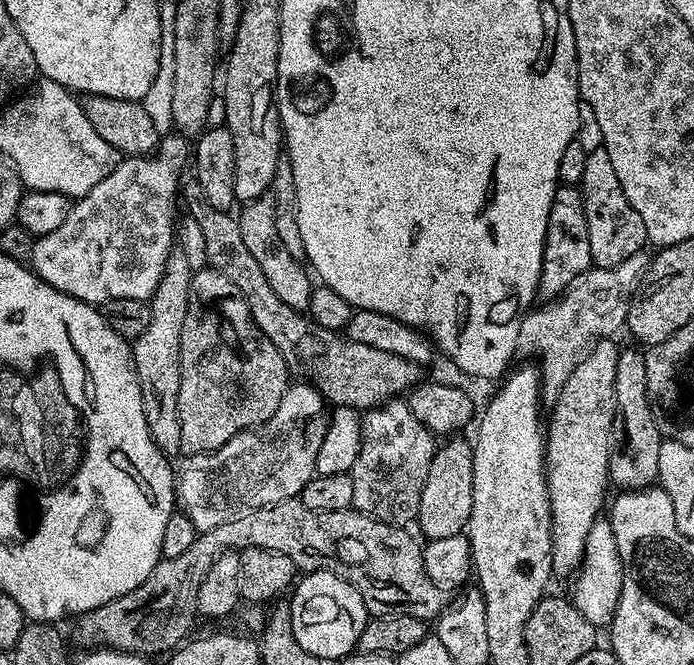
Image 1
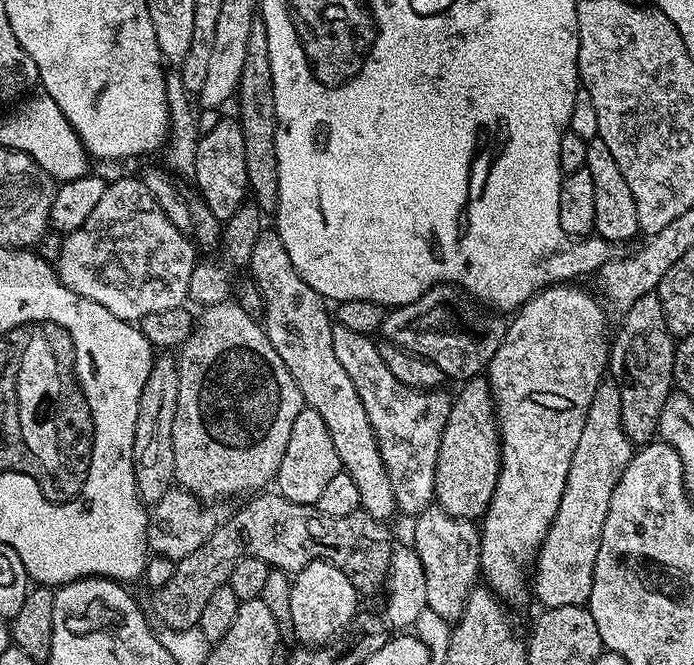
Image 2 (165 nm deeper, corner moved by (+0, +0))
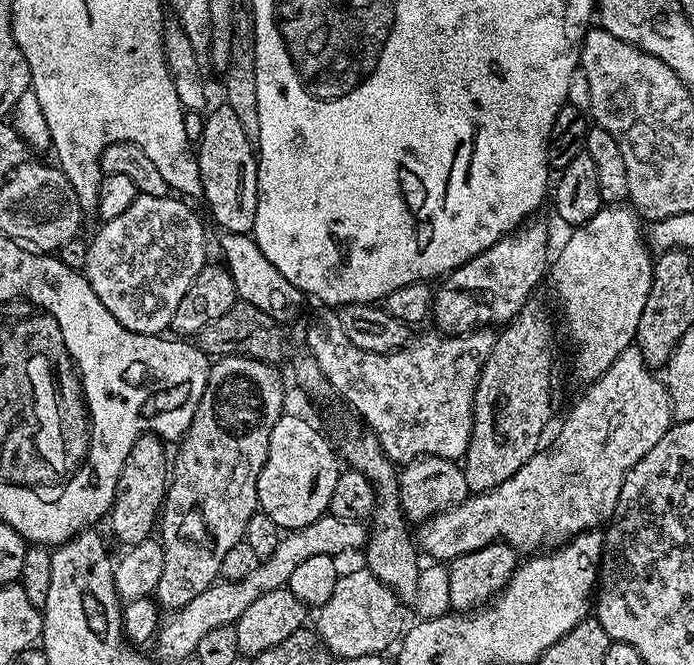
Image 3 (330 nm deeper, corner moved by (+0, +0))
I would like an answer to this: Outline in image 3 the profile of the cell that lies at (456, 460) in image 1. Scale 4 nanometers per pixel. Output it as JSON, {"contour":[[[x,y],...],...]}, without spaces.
{"contour":[[[529,300],[513,320],[496,332],[494,346],[480,371],[472,407],[472,437],[462,461],[469,493],[489,492],[494,486],[502,486],[510,474],[518,474],[529,458],[540,451],[540,435],[552,420],[552,332],[548,329],[548,312],[538,300]]]}

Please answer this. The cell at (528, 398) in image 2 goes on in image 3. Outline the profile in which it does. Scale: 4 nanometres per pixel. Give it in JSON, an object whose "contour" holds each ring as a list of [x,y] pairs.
{"contour":[[[628,206],[601,207],[600,212],[594,214],[594,218],[590,218],[584,224],[575,225],[569,232],[572,233],[569,234],[568,241],[561,246],[560,253],[557,256],[555,253],[554,259],[551,261],[546,273],[546,284],[552,287],[552,296],[556,299],[557,306],[560,307],[560,320],[564,323],[564,332],[568,335],[569,342],[572,343],[572,372],[581,380],[581,385],[587,386],[592,381],[597,380],[602,374],[606,374],[606,370],[616,361],[618,354],[622,354],[622,350],[633,347],[636,331],[638,330],[638,321],[642,319],[642,306],[646,306],[646,298],[650,298],[650,282],[652,281],[652,265],[654,260],[650,255],[645,233],[642,231],[641,217]]]}

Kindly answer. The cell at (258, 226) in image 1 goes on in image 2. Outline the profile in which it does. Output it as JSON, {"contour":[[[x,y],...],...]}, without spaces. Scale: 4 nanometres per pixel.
{"contour":[[[275,230],[261,231],[258,242],[254,242],[254,254],[250,258],[248,268],[251,279],[256,281],[256,287],[260,290],[264,333],[278,350],[278,358],[286,362],[286,370],[290,370],[305,405],[316,410],[322,422],[326,424],[326,430],[330,432],[330,439],[334,442],[334,450],[338,450],[341,469],[348,472],[358,486],[361,509],[367,516],[373,516],[376,520],[391,521],[391,516],[397,515],[398,512],[394,490],[390,487],[390,478],[386,475],[386,468],[370,426],[370,418],[366,418],[366,408],[362,406],[362,398],[358,398],[358,390],[354,390],[354,382],[350,382],[350,374],[346,374],[342,362],[338,362],[338,357],[334,354],[332,337],[334,320],[330,315],[329,305],[324,297],[318,295],[302,279],[298,270],[294,270],[294,262],[290,262],[290,254],[286,254],[286,246],[282,246],[282,238]]]}

